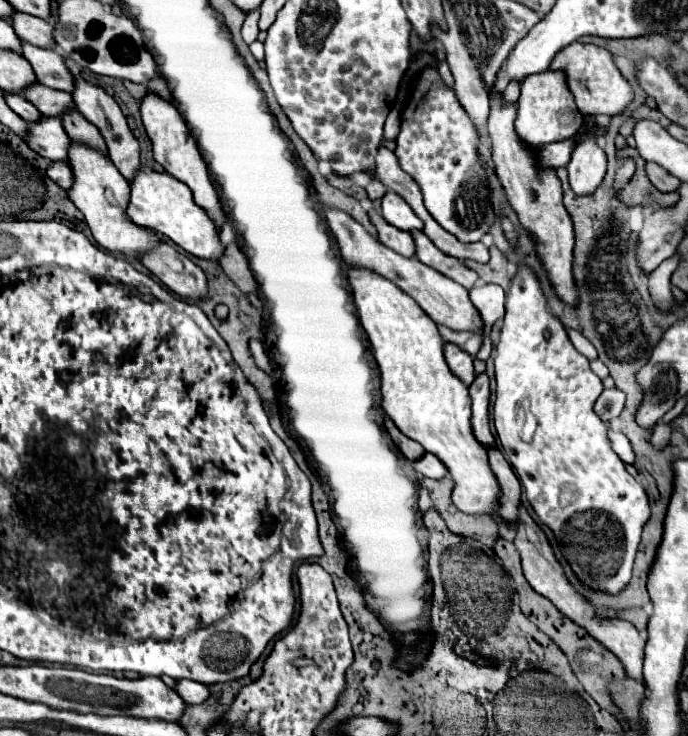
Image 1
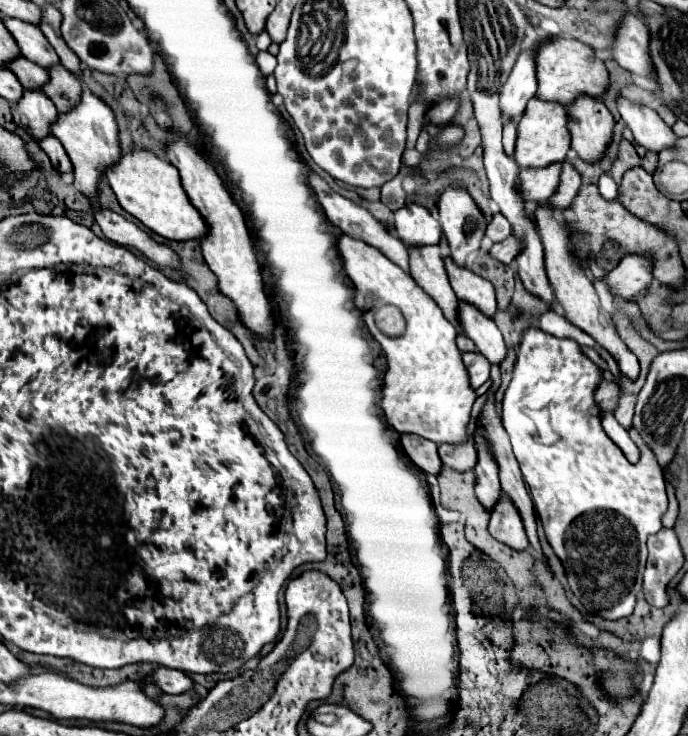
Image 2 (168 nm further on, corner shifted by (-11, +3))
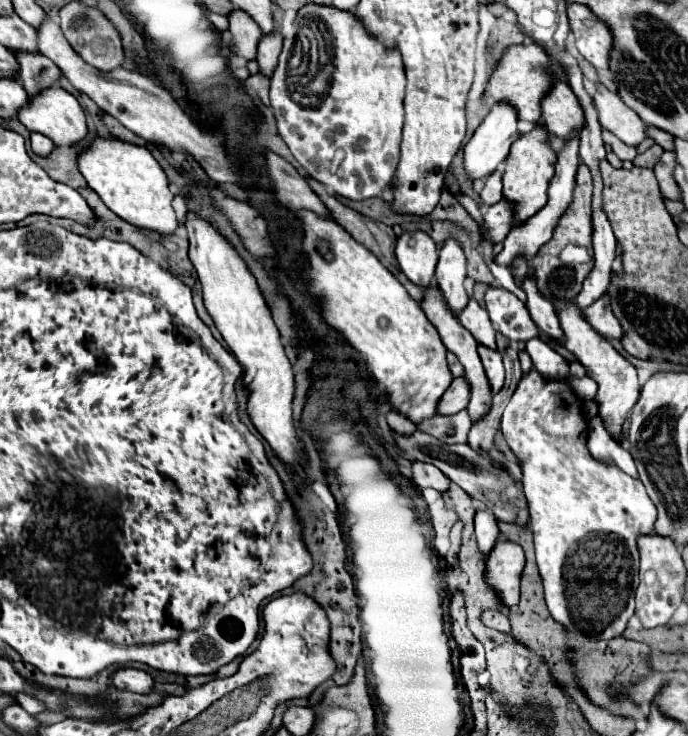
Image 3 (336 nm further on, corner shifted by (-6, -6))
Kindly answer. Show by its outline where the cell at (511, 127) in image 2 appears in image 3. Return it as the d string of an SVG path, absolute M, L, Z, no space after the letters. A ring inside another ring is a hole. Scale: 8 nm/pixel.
M497 169L483 185L481 189L481 203L483 205L495 205L501 201L501 169Z

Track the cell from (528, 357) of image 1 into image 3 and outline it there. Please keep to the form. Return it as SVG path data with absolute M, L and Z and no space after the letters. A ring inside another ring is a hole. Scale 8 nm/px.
M535 369L521 379L511 397L501 419L501 431L511 451L521 459L537 565L551 617L573 635L583 635L595 641L619 637L635 609L633 595L635 583L639 583L639 553L635 539L639 535L651 535L657 519L657 509L643 483L621 469L603 465L591 457L587 449L587 421L583 419L581 401L565 381L547 381Z

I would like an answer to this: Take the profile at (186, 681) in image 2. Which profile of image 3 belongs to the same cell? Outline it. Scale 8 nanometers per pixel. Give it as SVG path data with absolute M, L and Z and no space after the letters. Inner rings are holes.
M133 667L117 669L111 679L117 689L125 689L133 693L149 693L153 689L153 679L149 677L149 673Z

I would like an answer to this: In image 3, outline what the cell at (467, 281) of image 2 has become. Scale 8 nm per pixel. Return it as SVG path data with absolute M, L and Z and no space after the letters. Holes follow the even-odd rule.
M471 299L469 305L461 311L459 323L475 337L475 341L479 345L485 345L487 349L497 351L497 345L495 345L495 329L491 325L489 313L483 307L479 307L475 299Z

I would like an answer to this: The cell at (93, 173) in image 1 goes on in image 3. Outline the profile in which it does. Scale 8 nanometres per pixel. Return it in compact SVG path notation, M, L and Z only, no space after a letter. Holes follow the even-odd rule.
M51 85L51 87L43 89L43 93L39 93L37 97L29 97L27 105L19 109L17 119L29 131L37 131L37 133L49 137L57 147L71 147L71 145L79 143L87 135L85 113L83 113L79 101L71 93L61 89L59 85Z

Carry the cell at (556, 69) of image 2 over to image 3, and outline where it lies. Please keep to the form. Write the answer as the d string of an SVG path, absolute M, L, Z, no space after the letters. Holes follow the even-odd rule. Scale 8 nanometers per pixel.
M521 43L521 45L511 45L505 49L503 57L499 59L497 67L491 71L487 87L485 87L485 105L491 107L495 103L511 103L511 107L517 109L517 115L521 121L539 121L541 111L539 103L543 95L551 87L551 77L547 69L553 69L561 79L565 79L563 69L535 43Z

